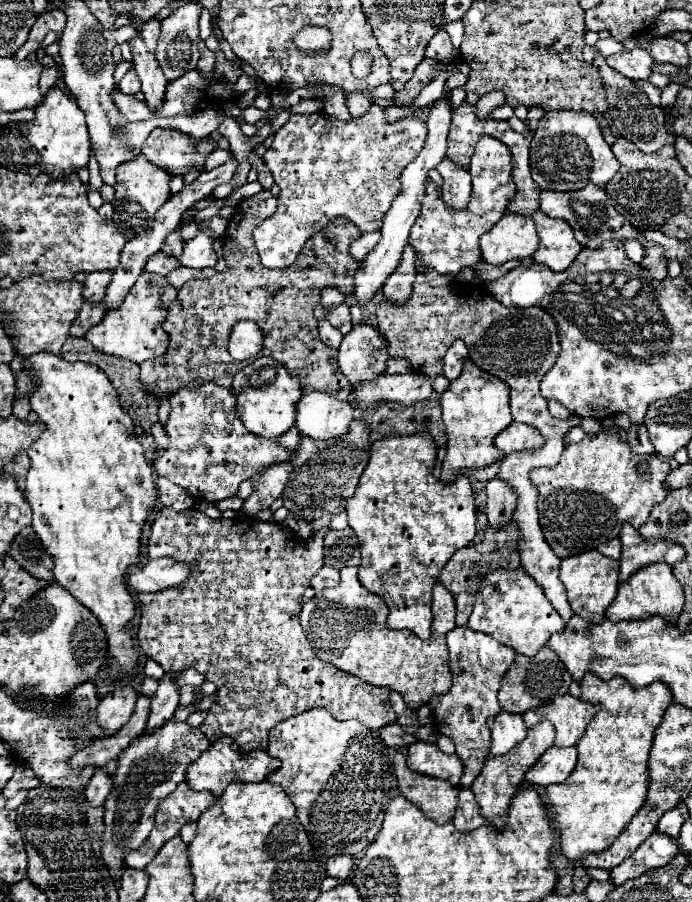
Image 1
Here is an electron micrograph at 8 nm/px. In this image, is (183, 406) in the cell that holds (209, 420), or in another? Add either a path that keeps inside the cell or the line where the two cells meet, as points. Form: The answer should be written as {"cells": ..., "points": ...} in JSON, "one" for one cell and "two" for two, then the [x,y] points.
{"cells":"one","points":[[197,410]]}

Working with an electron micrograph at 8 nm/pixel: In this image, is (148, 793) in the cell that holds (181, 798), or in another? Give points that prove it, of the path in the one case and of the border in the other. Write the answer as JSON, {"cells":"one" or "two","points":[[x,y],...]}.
{"cells":"two","points":[[140,847],[148,839],[154,828],[156,811],[160,803],[170,793],[173,793],[180,783],[185,782]]}

